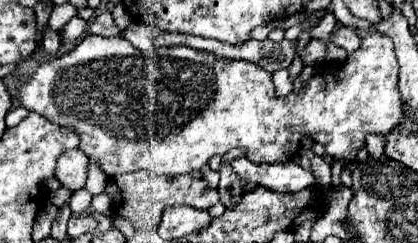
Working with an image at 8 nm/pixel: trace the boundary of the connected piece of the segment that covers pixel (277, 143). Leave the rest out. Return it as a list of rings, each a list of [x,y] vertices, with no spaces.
[[[370,28],[360,48],[348,54],[346,62],[336,64],[336,70],[334,66],[324,66],[300,92],[290,92],[284,98],[276,98],[272,74],[246,60],[226,60],[190,46],[142,52],[122,36],[86,36],[64,56],[46,58],[32,76],[18,80],[16,98],[28,112],[38,112],[52,124],[74,130],[80,136],[80,150],[94,160],[108,178],[134,170],[174,176],[200,170],[212,156],[226,154],[234,148],[246,150],[246,158],[252,162],[292,160],[304,136],[322,144],[326,154],[334,160],[354,162],[368,134],[388,134],[398,126],[402,102],[396,80],[398,62],[392,40],[376,28]]]

